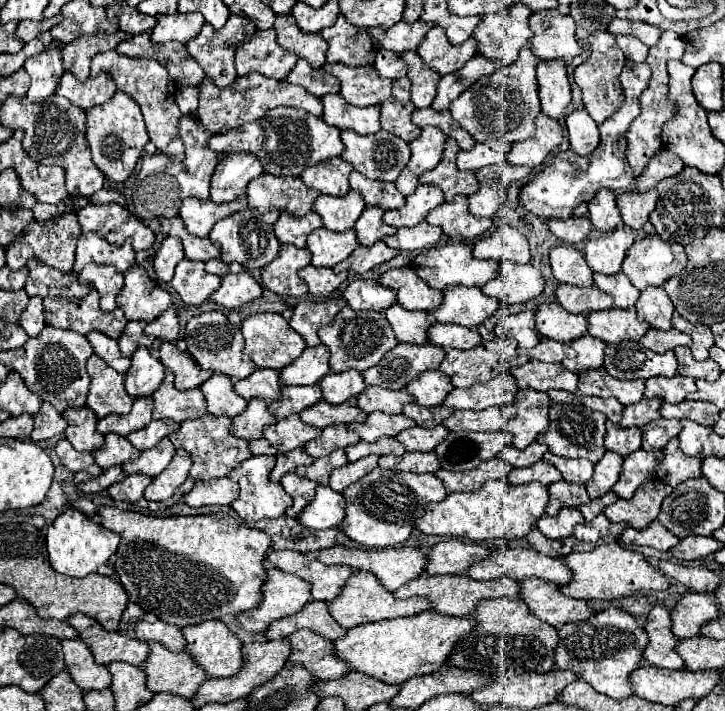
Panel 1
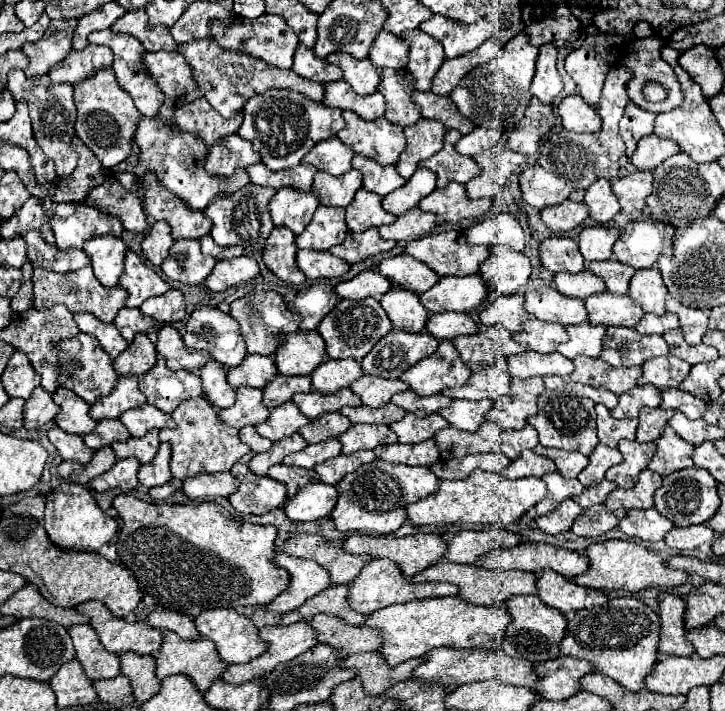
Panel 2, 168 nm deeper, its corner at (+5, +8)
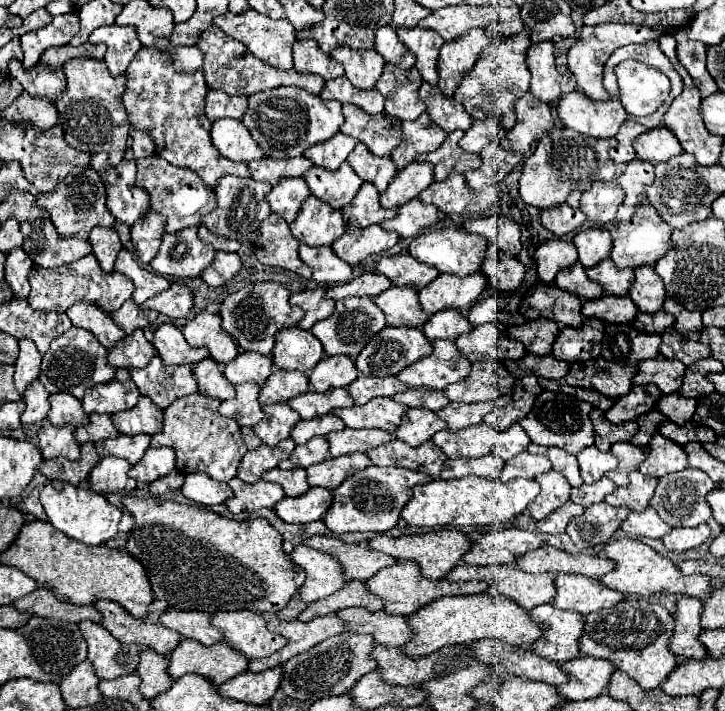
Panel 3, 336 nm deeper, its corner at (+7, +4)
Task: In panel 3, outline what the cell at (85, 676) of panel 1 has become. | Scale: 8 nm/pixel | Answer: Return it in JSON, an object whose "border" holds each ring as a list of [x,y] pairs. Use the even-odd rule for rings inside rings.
{"border":[[[79,622],[79,630],[87,640],[87,660],[93,664],[99,680],[115,680],[123,674],[133,674],[139,662],[141,648],[135,644],[119,644],[101,624]]]}

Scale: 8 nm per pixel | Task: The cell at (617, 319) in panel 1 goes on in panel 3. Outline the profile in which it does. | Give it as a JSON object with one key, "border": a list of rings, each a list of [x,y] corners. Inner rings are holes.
{"border":[[[599,296],[583,304],[585,318],[597,318],[605,324],[633,324],[637,308],[629,296]]]}

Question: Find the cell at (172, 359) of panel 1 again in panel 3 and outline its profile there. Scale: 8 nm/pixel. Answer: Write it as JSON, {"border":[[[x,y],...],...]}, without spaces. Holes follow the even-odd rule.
{"border":[[[161,324],[155,330],[153,346],[167,366],[195,366],[209,356],[207,348],[193,348],[185,342],[181,330],[173,324]]]}

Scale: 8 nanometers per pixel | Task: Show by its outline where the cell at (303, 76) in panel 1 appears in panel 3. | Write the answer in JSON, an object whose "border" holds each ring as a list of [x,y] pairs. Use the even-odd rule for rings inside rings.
{"border":[[[297,40],[293,44],[295,70],[301,74],[317,74],[323,80],[335,80],[343,76],[343,66],[331,56],[323,54],[313,40]]]}

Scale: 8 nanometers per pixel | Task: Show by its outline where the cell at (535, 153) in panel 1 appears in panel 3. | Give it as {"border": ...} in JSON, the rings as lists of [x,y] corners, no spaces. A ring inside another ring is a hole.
{"border":[[[525,94],[515,104],[517,110],[517,124],[507,132],[509,150],[527,154],[537,138],[553,128],[551,108],[539,102],[535,96]]]}

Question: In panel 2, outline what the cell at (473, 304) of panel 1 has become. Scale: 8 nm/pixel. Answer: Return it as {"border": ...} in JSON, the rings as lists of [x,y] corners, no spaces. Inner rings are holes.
{"border":[[[479,274],[445,276],[433,288],[419,296],[421,304],[431,312],[469,312],[485,300],[489,288]]]}

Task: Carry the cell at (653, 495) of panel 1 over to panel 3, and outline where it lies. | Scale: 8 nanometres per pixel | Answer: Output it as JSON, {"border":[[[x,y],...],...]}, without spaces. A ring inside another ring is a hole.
{"border":[[[631,472],[631,484],[627,488],[617,488],[611,494],[611,506],[627,506],[629,510],[643,510],[649,506],[649,500],[655,492],[657,478],[645,476],[639,472]]]}

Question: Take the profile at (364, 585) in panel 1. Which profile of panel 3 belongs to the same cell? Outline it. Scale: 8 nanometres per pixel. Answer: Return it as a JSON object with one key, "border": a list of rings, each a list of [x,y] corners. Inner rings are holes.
{"border":[[[397,562],[393,566],[387,566],[379,570],[375,576],[371,576],[365,582],[367,592],[375,594],[383,600],[383,612],[387,614],[413,614],[425,604],[441,598],[441,596],[463,596],[463,594],[481,594],[487,590],[485,582],[447,582],[447,580],[427,580],[421,576],[419,566],[413,562]]]}

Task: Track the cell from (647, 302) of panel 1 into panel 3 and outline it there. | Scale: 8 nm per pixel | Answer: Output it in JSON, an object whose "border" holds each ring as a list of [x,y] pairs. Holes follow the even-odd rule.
{"border":[[[653,266],[635,268],[635,282],[629,288],[629,296],[641,312],[659,312],[663,308],[665,288]]]}

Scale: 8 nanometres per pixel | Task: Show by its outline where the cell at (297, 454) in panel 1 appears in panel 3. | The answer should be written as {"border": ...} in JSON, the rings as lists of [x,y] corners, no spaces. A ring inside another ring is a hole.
{"border":[[[291,438],[279,442],[277,446],[259,446],[257,450],[251,450],[243,456],[239,468],[237,468],[237,478],[243,480],[243,482],[249,482],[249,484],[255,484],[261,480],[261,474],[265,470],[271,470],[275,468],[281,460],[289,458],[291,452],[295,448],[295,442]]]}

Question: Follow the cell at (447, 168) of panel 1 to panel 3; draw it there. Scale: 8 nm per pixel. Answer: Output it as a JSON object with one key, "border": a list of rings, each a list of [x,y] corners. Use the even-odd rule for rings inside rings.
{"border":[[[463,130],[451,132],[445,142],[429,154],[419,154],[415,156],[415,162],[431,162],[435,168],[435,180],[443,182],[451,172],[469,172],[479,168],[481,156],[479,154],[467,154],[465,150],[459,148],[459,138],[463,136]]]}

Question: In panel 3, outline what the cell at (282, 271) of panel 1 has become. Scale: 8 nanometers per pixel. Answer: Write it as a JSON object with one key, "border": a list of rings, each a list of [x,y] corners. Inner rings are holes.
{"border":[[[271,214],[267,220],[263,220],[261,236],[253,244],[253,248],[261,264],[291,270],[301,278],[311,280],[311,270],[297,256],[299,240],[293,238],[289,224],[281,216]]]}

